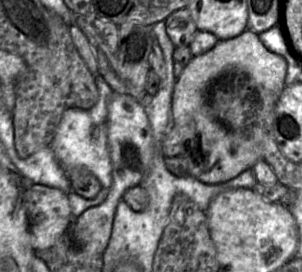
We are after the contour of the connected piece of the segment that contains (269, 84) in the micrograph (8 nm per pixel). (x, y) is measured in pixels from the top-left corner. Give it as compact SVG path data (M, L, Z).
M247 29L235 38L220 40L208 52L194 56L177 79L173 97L174 127L182 135L184 151L181 157L190 176L205 184L221 184L251 170L261 158L261 149L247 136L235 133L221 123L210 109L208 93L213 85L226 84L233 75L243 76L256 87L278 99L285 88L285 59L269 51L258 34Z

